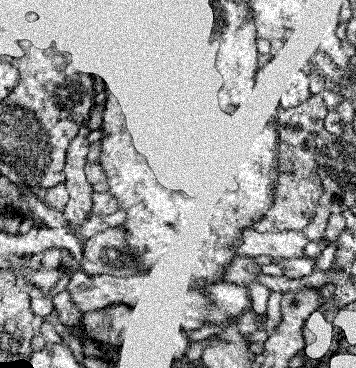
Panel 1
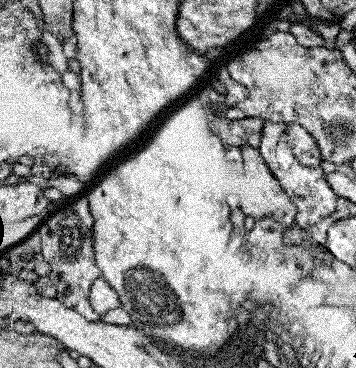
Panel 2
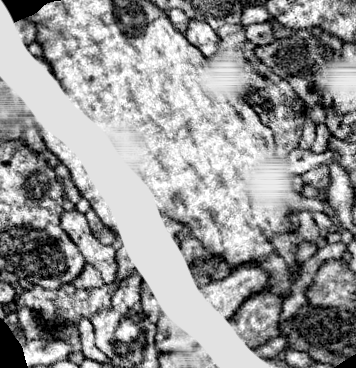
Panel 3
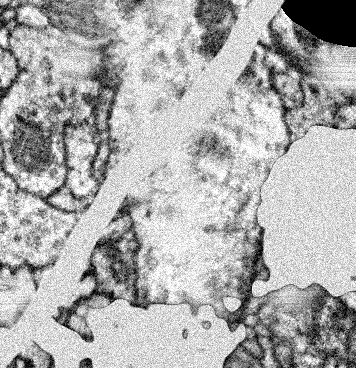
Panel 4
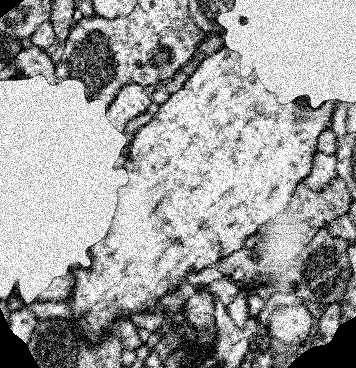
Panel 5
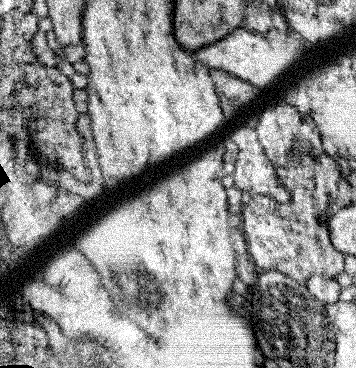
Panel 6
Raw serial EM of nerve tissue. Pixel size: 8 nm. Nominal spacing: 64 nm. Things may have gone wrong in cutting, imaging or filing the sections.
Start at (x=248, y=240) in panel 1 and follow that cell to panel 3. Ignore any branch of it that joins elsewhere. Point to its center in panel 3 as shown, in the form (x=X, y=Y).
(x=297, y=161)

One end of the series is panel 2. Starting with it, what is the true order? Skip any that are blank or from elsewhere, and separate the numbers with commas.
2, 6, 4, 5, 3, 1

